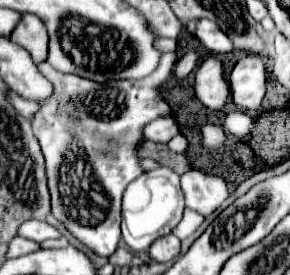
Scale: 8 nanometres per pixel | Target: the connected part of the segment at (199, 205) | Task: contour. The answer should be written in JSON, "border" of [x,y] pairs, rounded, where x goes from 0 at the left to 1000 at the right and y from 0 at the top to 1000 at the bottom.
{"border":[[[652,615],[624,636],[624,680],[645,716],[645,753],[707,789],[728,782],[790,716],[769,644],[721,636],[679,615]]]}

